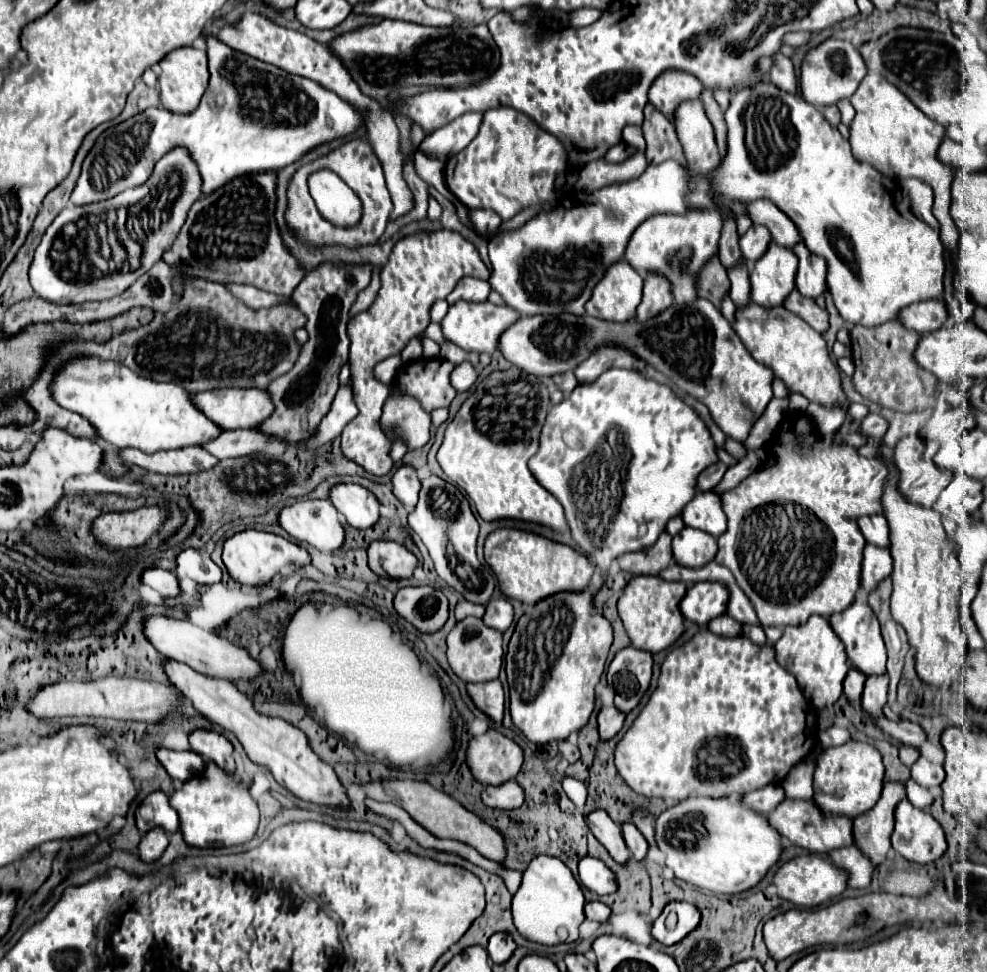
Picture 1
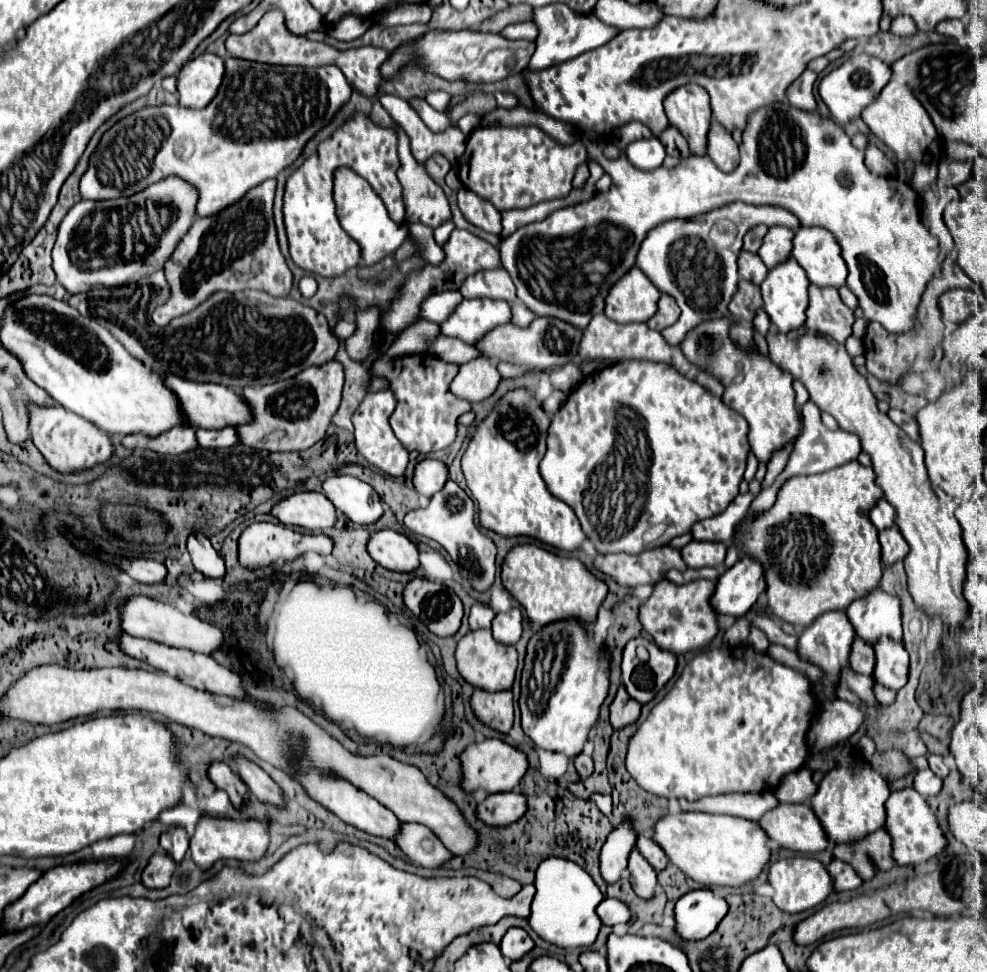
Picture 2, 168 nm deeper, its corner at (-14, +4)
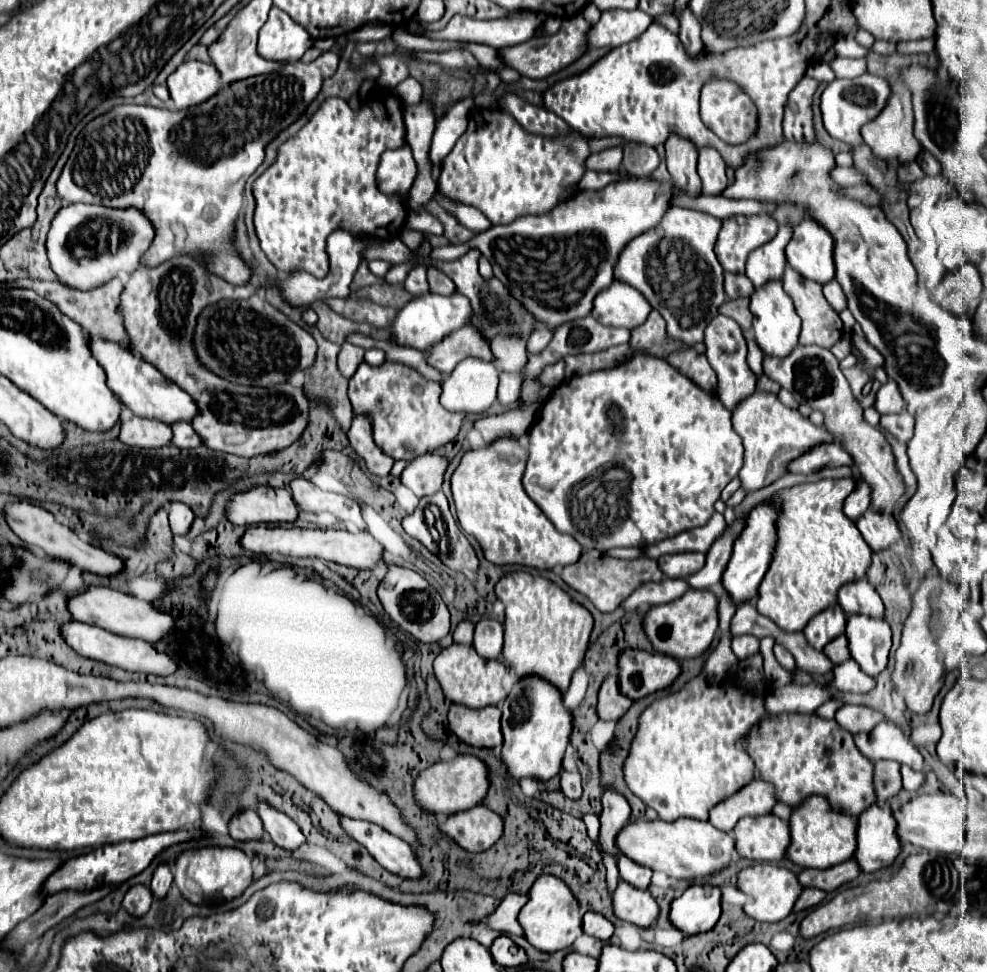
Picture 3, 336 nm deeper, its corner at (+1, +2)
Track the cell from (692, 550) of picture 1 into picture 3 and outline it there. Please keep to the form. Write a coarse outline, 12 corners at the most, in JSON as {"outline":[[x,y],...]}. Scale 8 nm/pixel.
{"outline":[[703,553],[663,555],[667,577],[693,575],[705,565]]}

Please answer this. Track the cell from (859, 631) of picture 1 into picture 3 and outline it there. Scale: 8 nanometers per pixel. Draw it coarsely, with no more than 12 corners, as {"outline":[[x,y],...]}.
{"outline":[[865,577],[843,585],[837,601],[847,615],[883,617],[881,597]]}

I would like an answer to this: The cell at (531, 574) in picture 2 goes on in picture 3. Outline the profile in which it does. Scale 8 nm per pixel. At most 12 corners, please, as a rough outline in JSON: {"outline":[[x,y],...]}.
{"outline":[[517,571],[505,605],[503,661],[565,695],[591,613],[555,583]]}

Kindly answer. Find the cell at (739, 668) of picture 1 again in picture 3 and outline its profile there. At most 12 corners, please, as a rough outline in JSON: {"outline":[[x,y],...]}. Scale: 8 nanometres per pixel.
{"outline":[[703,675],[653,701],[627,787],[707,821],[755,779],[763,697]]}

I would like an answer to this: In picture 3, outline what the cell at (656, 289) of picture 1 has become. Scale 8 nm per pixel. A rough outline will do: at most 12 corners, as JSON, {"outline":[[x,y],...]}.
{"outline":[[655,309],[631,331],[633,351],[665,359],[691,349],[667,335],[665,319]]}

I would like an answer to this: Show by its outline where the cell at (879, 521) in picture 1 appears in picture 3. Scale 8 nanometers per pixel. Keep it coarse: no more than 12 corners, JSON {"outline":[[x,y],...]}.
{"outline":[[859,475],[845,499],[845,515],[853,521],[871,505],[871,487]]}

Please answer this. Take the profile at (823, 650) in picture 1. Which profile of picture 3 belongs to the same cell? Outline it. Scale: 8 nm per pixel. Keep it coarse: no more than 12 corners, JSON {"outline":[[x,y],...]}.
{"outline":[[839,605],[823,609],[807,623],[803,635],[823,649],[845,633],[847,615]]}

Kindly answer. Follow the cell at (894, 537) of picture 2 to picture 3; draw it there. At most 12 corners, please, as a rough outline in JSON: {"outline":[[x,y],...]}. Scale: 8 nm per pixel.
{"outline":[[869,507],[855,525],[873,551],[901,535],[891,513]]}

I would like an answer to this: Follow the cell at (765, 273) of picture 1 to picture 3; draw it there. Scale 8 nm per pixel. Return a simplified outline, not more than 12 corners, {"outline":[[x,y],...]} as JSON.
{"outline":[[781,281],[751,295],[753,333],[765,355],[799,345],[801,319]]}

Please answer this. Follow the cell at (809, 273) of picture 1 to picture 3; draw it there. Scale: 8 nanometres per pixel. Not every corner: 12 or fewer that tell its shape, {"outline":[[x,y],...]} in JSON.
{"outline":[[805,217],[785,247],[805,279],[835,277],[831,233]]}

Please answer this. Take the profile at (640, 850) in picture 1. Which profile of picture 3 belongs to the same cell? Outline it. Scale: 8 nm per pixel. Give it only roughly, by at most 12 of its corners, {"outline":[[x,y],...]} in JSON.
{"outline":[[619,857],[621,879],[635,889],[649,887],[651,871]]}

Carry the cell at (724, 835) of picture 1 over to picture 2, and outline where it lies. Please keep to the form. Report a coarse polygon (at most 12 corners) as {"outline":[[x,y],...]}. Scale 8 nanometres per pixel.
{"outline":[[666,815],[654,841],[700,885],[742,887],[770,861],[750,819]]}

